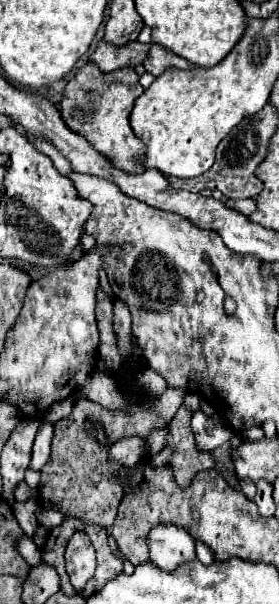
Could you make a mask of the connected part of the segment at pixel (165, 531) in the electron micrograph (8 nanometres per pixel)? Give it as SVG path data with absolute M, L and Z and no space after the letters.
M155 525L149 533L149 559L165 571L195 559L195 539L177 525Z

